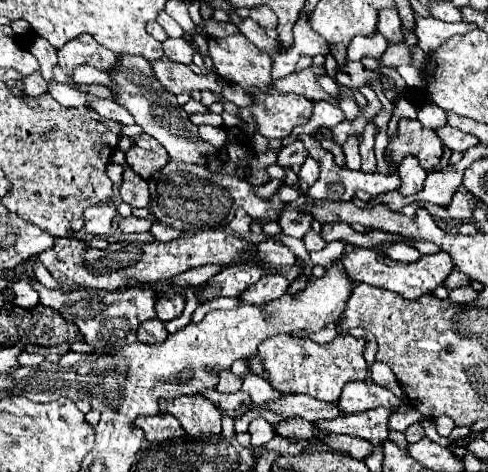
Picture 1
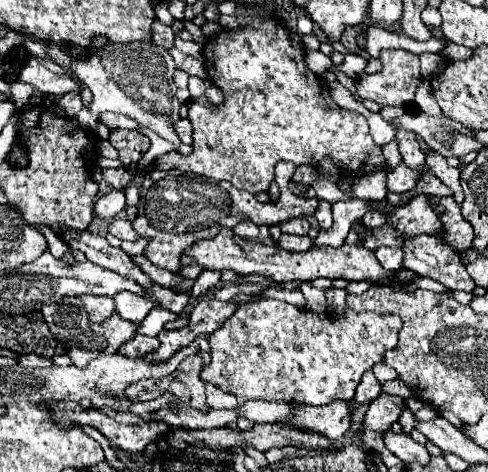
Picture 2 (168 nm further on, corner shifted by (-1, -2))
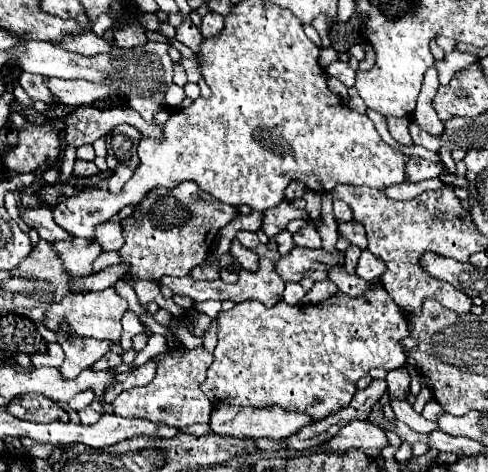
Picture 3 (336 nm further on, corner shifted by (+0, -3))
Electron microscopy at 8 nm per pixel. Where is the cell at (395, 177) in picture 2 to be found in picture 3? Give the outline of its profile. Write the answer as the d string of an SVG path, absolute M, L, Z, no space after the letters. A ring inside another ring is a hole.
M409 157L407 159L407 183L419 183L425 179L433 179L439 177L443 173L443 167L439 163L427 161L427 159L419 159L419 157Z

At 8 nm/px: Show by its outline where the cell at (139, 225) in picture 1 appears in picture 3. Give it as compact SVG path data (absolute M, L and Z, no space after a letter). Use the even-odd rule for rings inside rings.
M105 221L97 227L95 239L103 245L105 251L117 251L123 247L123 229L121 223L113 223L113 221Z

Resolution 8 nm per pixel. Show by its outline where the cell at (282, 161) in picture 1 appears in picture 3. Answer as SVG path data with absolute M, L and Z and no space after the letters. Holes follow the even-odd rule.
M191 181L179 183L179 187L167 191L163 191L163 187L159 187L159 191L149 191L135 207L133 215L121 221L125 235L125 245L121 247L121 261L131 263L131 275L127 275L125 281L129 281L137 291L141 307L154 301L172 316L183 317L185 310L173 300L168 301L162 294L157 294L157 287L153 283L159 281L163 275L189 275L195 265L201 265L209 257L219 229L231 223L237 215L237 207L219 203L219 199L211 199L207 191L199 191L197 183Z

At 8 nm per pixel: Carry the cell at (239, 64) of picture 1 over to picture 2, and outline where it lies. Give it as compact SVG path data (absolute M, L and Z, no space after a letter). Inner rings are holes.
M264 2L264 4L268 4L268 6L262 6L262 12L264 12L262 16L254 16L254 14L250 14L250 12L246 10L244 4L238 4L238 8L236 8L236 18L238 18L240 28L238 28L238 30L222 30L218 36L212 36L212 38L206 40L206 44L204 44L204 62L206 62L206 70L208 70L210 80L222 90L224 102L218 104L218 106L190 104L190 108L188 108L188 120L190 120L192 130L194 130L194 132L192 132L192 140L194 140L194 142L192 142L192 152L190 152L188 156L178 154L178 152L174 152L174 150L168 152L168 154L162 154L162 156L158 156L158 158L154 160L154 170L164 170L164 172L168 172L168 170L192 172L192 174L210 178L210 180L214 180L214 182L228 180L234 188L238 188L238 190L248 190L250 194L268 192L268 188L270 188L270 184L272 184L272 180L274 180L274 168L276 168L276 164L278 164L280 160L292 162L292 164L296 164L296 166L312 166L312 168L316 168L316 166L320 166L320 162L322 162L324 158L330 158L330 160L336 164L336 168L340 168L340 170L344 170L344 172L348 172L348 174L354 174L354 176L366 176L366 174L372 174L372 172L386 170L386 168L388 168L388 162L386 162L386 158L384 158L384 154L382 154L382 148L374 144L374 140L372 140L372 136L370 136L370 132L368 132L368 120L366 120L362 114L348 112L348 110L340 108L340 106L332 100L330 88L328 88L328 92L326 92L326 82L324 82L324 78L320 78L318 74L314 74L312 70L306 68L306 62L304 62L304 54L306 54L306 52L304 52L304 48L294 46L294 42L292 42L294 34L292 34L286 26L282 26L282 22L274 16L272 2Z

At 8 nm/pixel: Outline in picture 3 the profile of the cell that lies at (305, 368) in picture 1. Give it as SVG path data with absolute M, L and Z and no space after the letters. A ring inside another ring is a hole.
M381 285L371 287L361 297L337 293L317 305L289 305L279 301L275 307L263 307L263 303L243 301L231 311L221 311L217 315L217 325L219 343L213 353L215 359L207 371L205 383L201 385L201 391L211 403L241 407L281 405L285 409L303 411L313 419L323 419L351 403L357 391L357 381L373 367L393 371L403 367L407 361L401 349L401 339L409 335L405 315Z

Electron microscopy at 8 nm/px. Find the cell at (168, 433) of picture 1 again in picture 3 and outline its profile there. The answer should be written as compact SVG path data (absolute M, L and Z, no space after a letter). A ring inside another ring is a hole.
M23 395L7 405L7 411L17 419L27 419L33 423L53 423L69 421L69 413L59 407L59 403L47 399L45 395Z

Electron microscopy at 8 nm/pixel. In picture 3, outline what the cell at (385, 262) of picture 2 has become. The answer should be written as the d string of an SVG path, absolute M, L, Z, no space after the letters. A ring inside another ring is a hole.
M363 251L361 257L359 257L359 265L357 265L357 275L365 281L371 281L371 279L379 279L383 275L383 269L385 269L385 263L383 259L377 259L375 255L371 255L371 251Z

